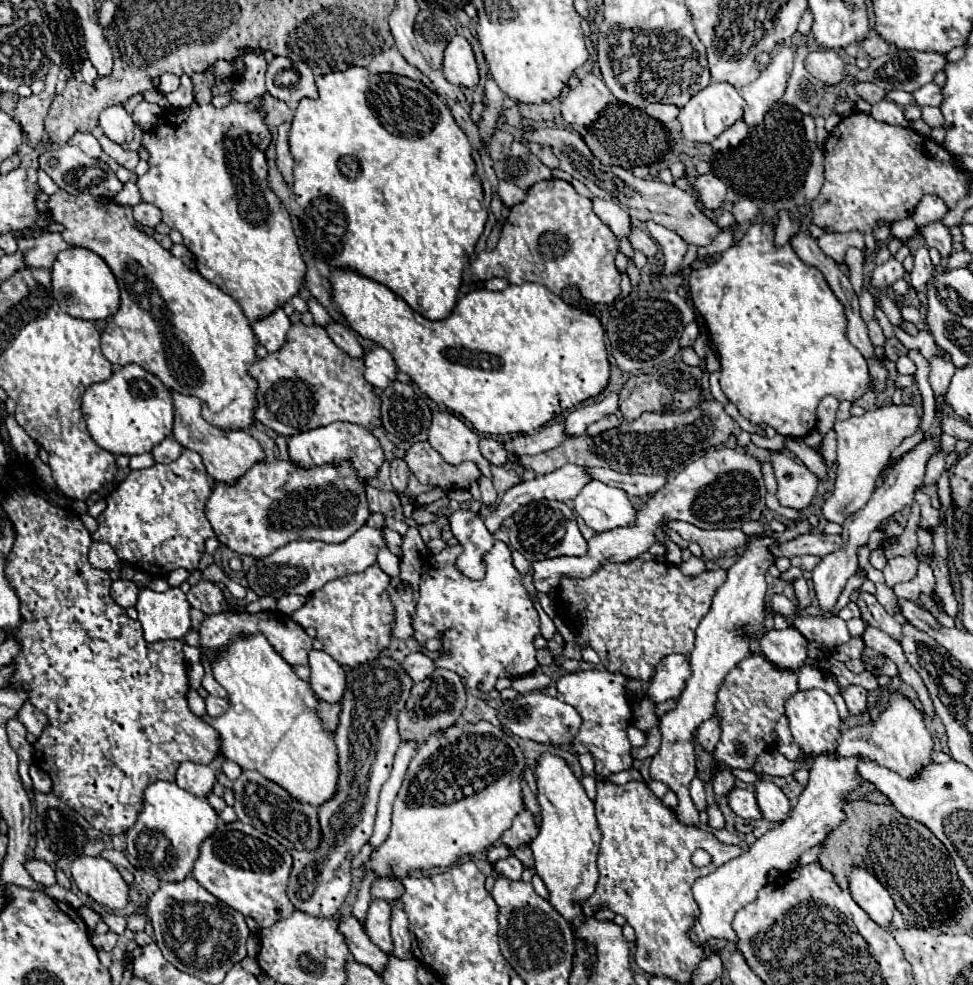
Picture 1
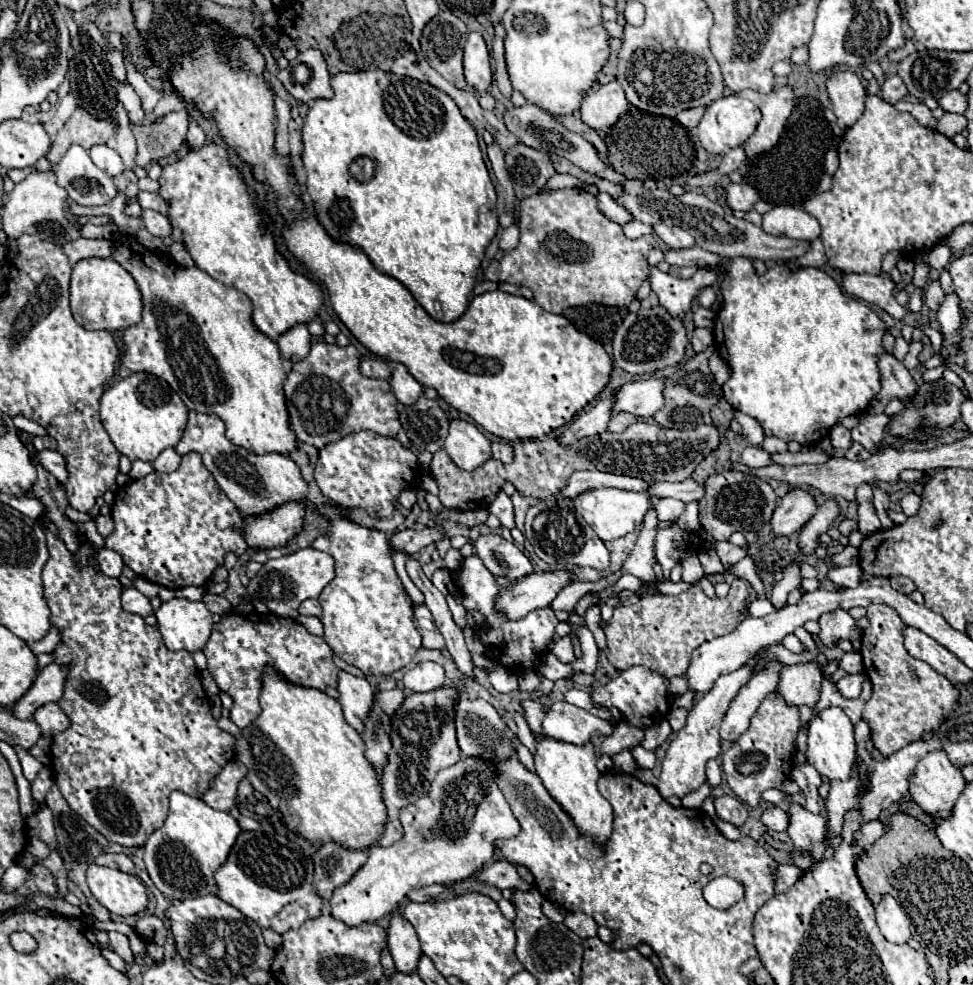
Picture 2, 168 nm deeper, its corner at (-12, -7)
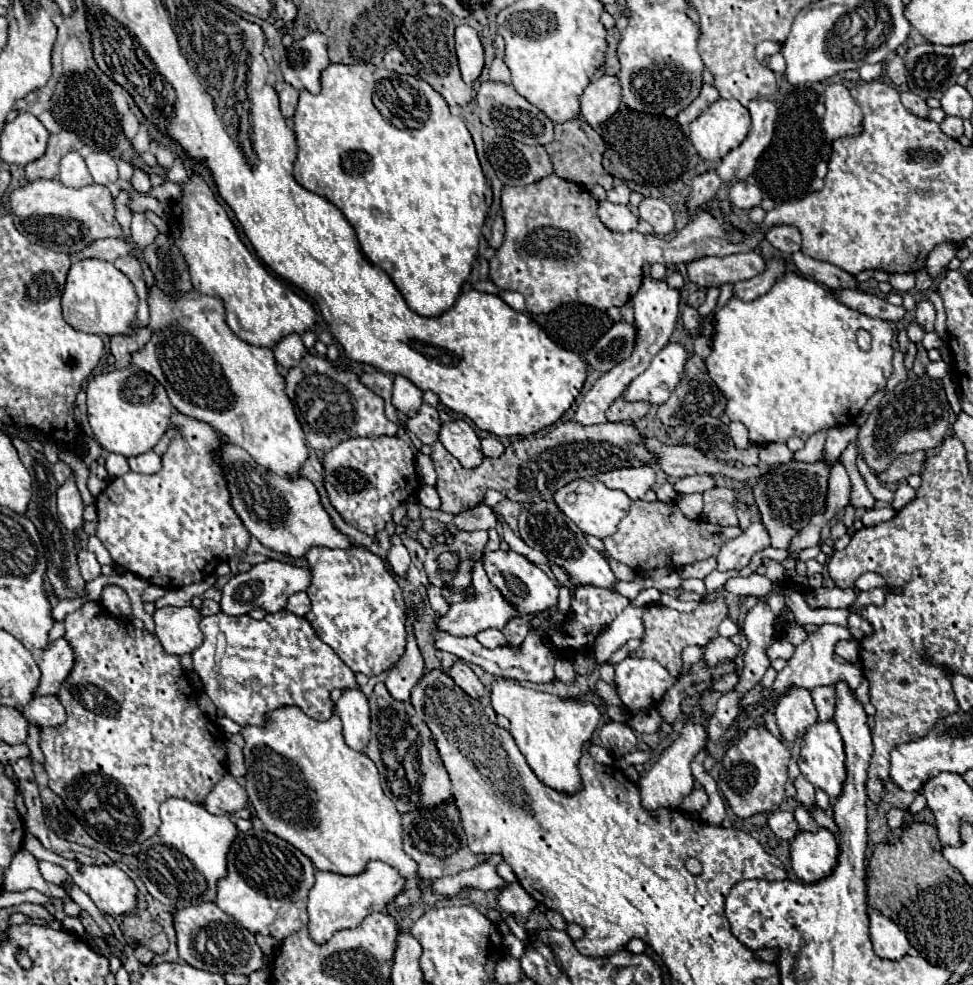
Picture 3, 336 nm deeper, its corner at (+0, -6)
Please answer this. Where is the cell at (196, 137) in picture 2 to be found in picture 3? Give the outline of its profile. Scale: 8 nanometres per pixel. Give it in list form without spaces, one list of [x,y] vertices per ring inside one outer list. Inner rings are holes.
[[[176,157],[172,169],[168,171],[168,179],[174,181],[174,183],[186,183],[186,181],[188,181],[188,173],[186,173],[184,159],[182,159],[182,157]]]

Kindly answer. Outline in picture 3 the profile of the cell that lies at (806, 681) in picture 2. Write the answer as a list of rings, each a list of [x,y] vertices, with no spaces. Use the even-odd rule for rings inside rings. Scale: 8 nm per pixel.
[[[790,687],[784,695],[780,695],[776,699],[774,715],[778,719],[782,737],[788,741],[802,737],[804,729],[808,729],[808,725],[814,725],[818,719],[812,695],[804,687]]]

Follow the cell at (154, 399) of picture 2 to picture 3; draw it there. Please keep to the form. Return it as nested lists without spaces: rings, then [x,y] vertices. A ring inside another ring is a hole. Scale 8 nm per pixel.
[[[138,367],[112,369],[90,379],[86,387],[90,427],[108,453],[120,453],[126,459],[150,451],[170,427],[172,405],[164,387]]]

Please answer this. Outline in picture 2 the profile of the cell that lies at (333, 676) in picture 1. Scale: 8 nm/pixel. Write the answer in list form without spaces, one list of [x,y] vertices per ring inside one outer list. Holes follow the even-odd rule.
[[[340,672],[338,676],[338,692],[340,692],[340,706],[344,710],[346,722],[356,730],[364,732],[364,718],[368,718],[368,710],[372,710],[376,688],[366,680],[352,676],[348,672]]]

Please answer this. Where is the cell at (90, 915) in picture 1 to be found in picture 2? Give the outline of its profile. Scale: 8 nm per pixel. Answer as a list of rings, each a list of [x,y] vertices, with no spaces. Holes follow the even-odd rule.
[[[108,932],[110,934],[110,944],[114,948],[114,952],[128,964],[134,964],[134,956],[132,956],[132,950],[128,946],[128,938],[120,932]]]

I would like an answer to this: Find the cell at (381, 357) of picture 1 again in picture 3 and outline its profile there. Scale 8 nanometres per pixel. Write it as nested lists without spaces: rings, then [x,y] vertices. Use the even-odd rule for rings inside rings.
[[[396,375],[392,385],[392,405],[404,415],[416,415],[422,405],[422,391],[406,377]]]

